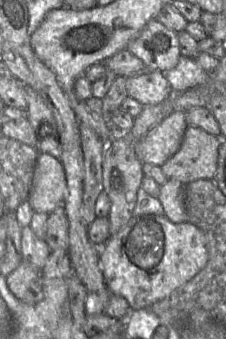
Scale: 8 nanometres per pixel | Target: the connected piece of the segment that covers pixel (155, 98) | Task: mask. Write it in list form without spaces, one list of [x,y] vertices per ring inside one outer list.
[[[152,71],[125,79],[128,96],[143,106],[162,102],[172,91],[166,73]]]

